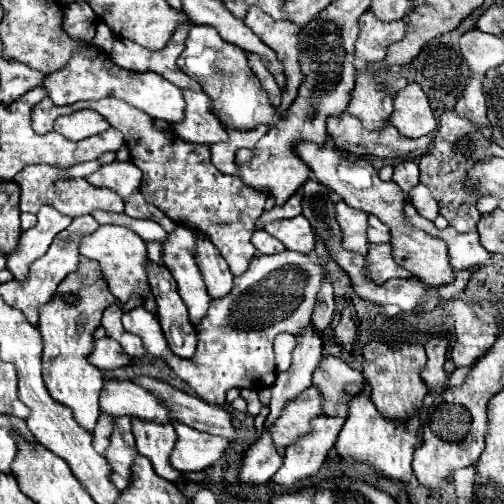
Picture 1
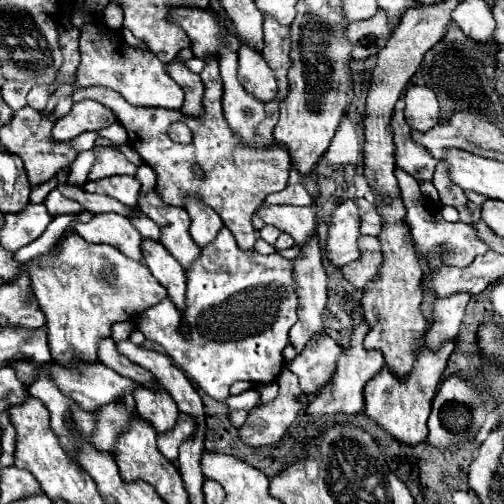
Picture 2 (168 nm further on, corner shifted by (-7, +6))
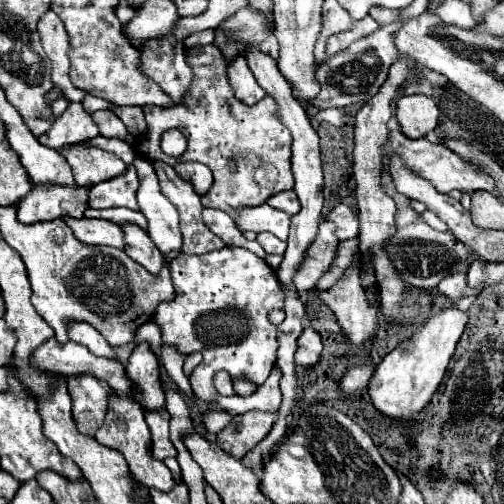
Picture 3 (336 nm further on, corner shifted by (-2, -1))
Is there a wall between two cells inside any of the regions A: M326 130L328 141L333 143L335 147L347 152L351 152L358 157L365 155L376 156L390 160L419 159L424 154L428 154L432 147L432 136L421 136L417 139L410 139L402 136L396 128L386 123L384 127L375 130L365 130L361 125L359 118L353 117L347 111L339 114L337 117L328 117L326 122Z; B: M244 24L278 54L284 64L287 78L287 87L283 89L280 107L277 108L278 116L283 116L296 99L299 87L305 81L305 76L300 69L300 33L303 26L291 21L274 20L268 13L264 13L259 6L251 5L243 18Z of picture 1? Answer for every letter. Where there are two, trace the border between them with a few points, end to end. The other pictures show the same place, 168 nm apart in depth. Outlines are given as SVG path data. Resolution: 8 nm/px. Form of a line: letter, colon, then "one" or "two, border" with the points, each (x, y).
A: one
B: one

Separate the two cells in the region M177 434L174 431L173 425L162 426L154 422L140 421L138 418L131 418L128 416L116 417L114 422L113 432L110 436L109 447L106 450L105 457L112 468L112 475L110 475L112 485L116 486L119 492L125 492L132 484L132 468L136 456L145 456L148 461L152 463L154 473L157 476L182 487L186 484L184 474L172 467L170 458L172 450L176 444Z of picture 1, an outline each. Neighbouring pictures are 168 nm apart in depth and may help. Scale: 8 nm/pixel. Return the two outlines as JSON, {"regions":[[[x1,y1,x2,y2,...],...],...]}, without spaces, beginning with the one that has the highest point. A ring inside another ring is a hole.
{"regions":[[[116,417,105,457,112,468,112,485,119,492,125,492,132,484,132,468,136,456,139,453,132,433,131,417]],[[131,418,131,423,138,453,148,458,154,473,176,486,182,487,186,484,184,474,170,464,177,440,173,425,162,426,154,422,140,421,138,418]]]}

